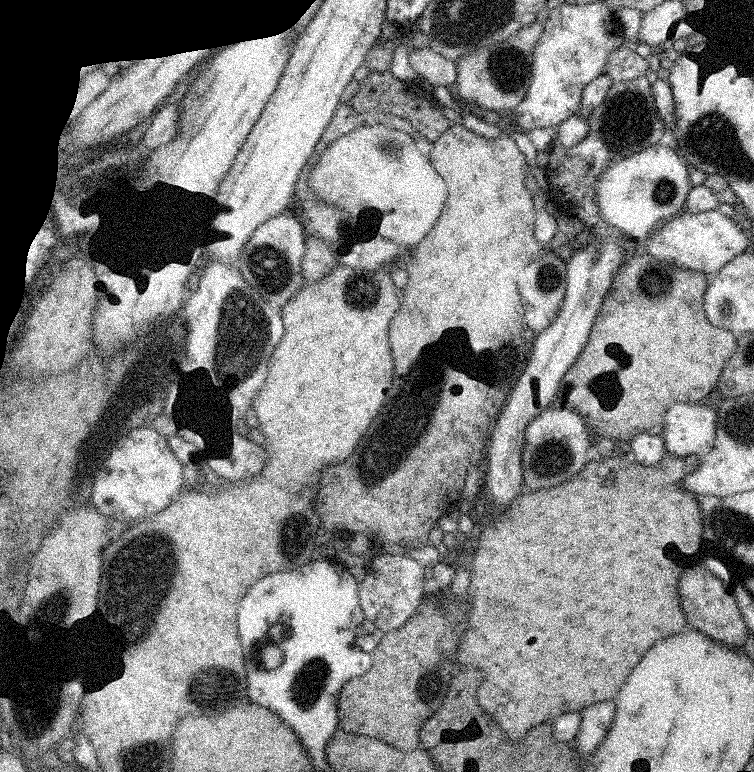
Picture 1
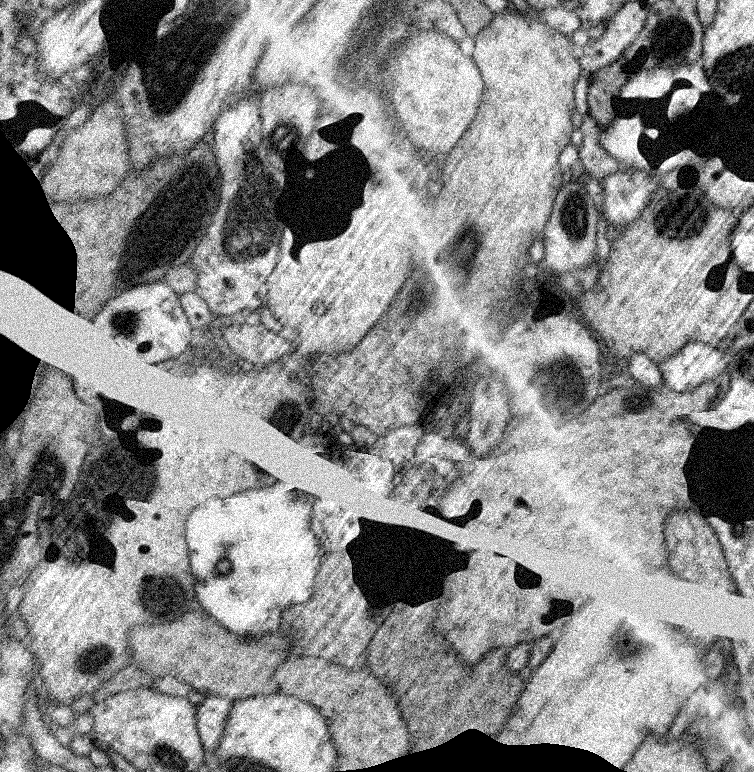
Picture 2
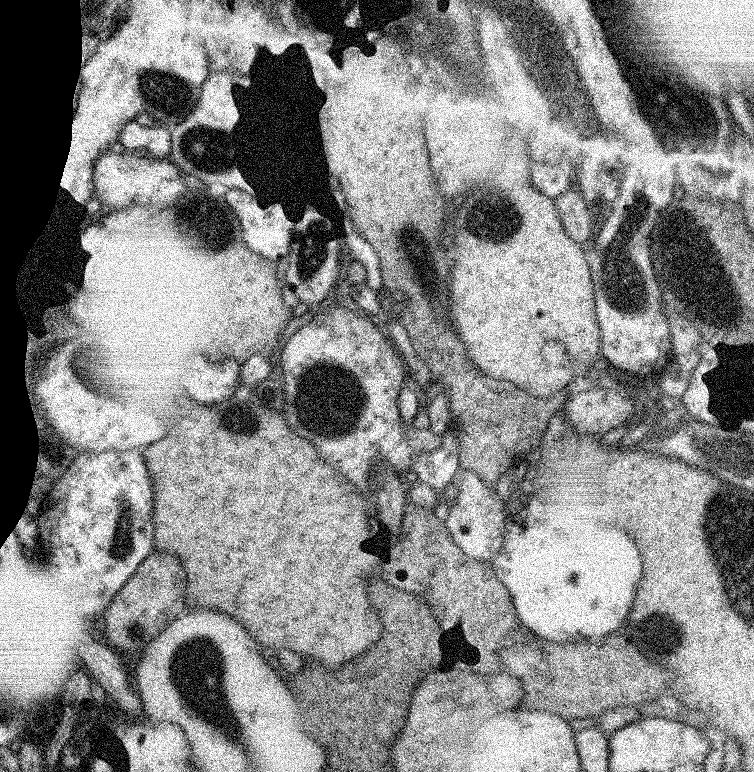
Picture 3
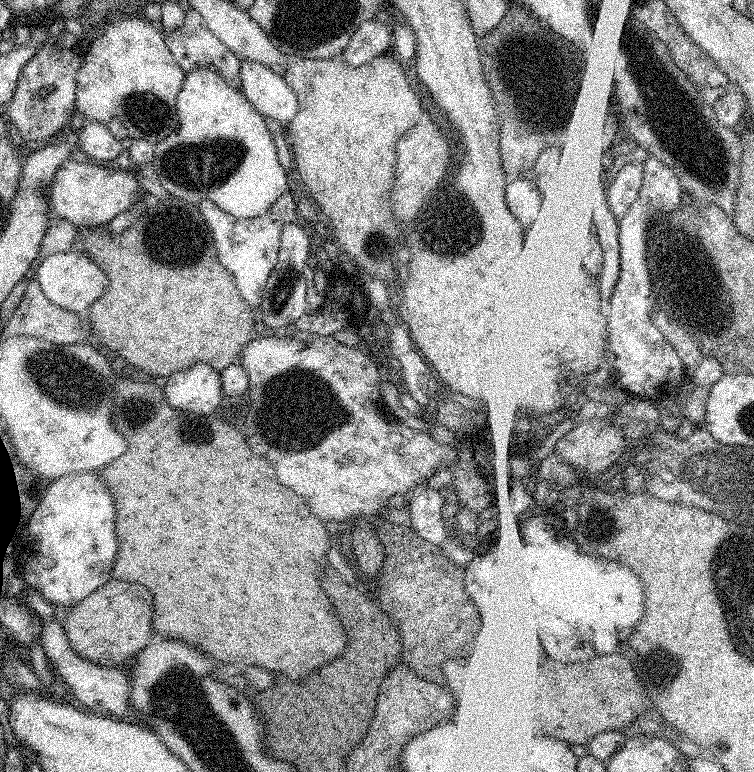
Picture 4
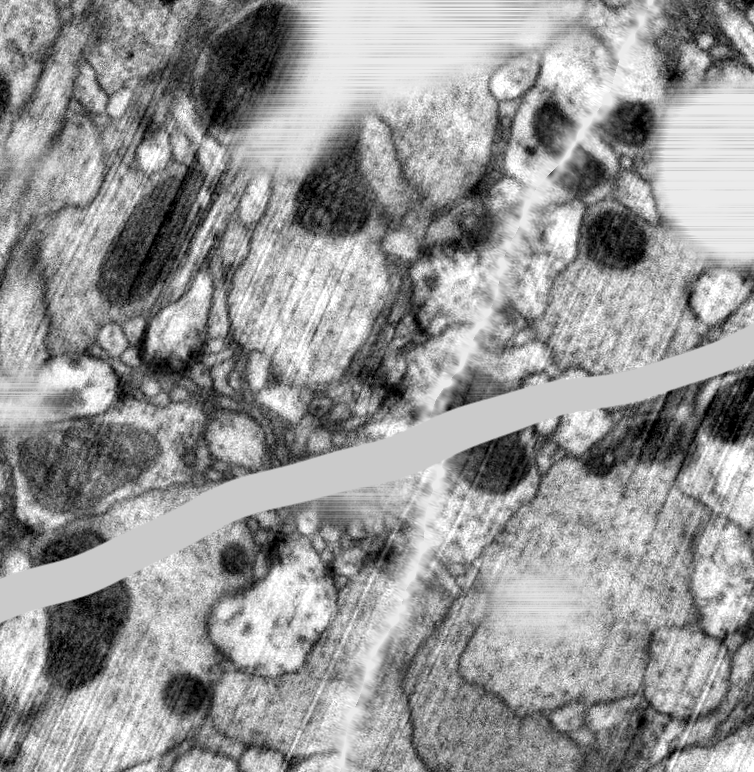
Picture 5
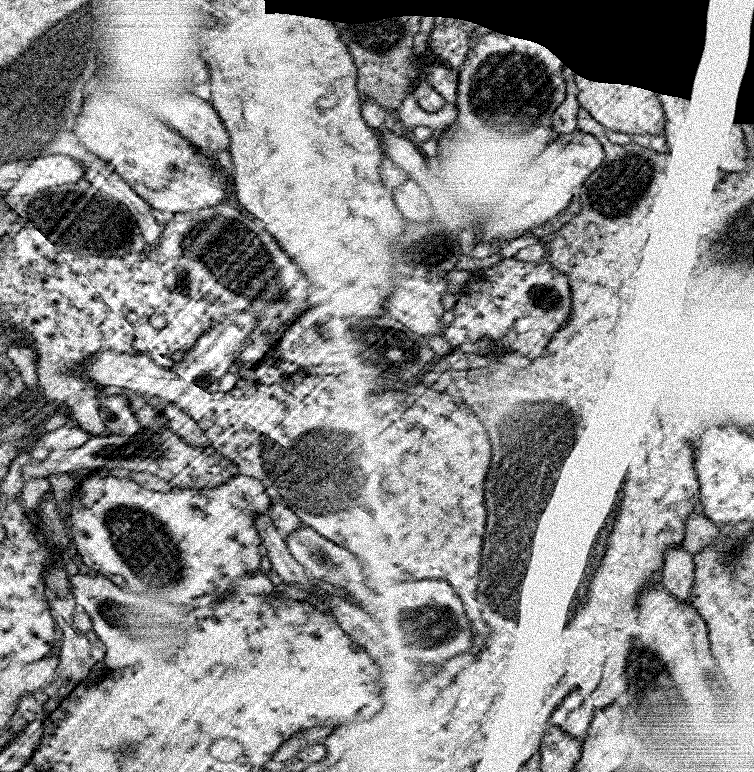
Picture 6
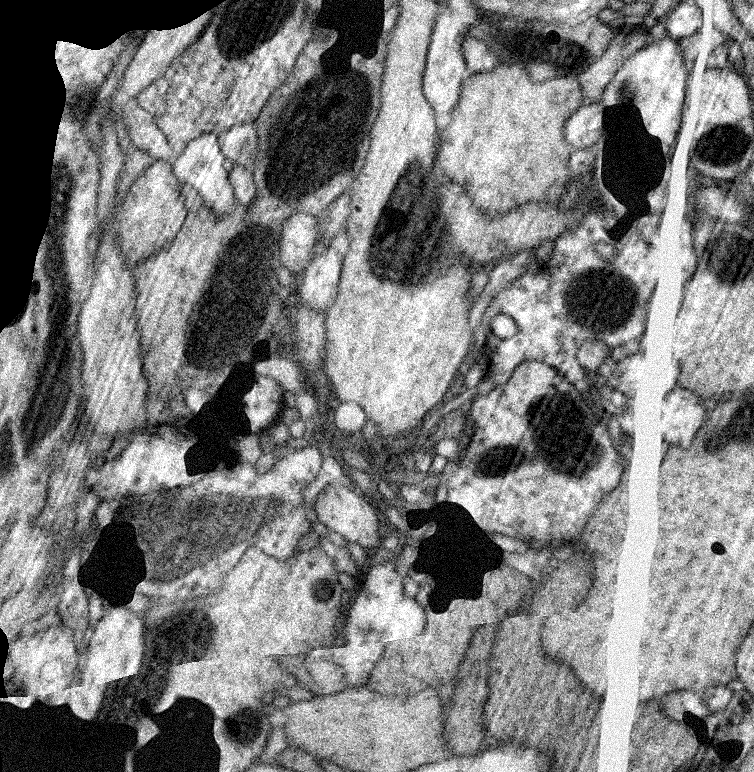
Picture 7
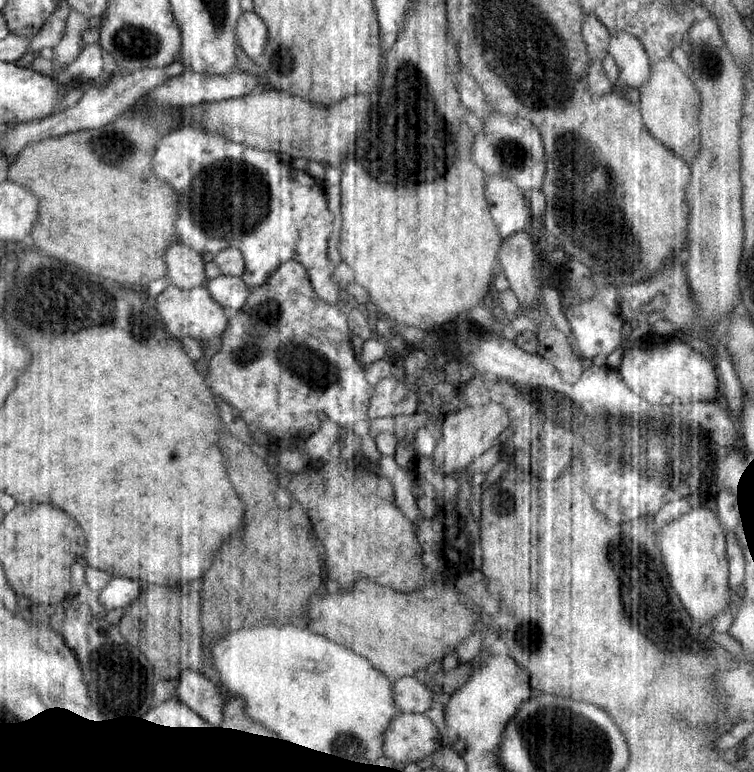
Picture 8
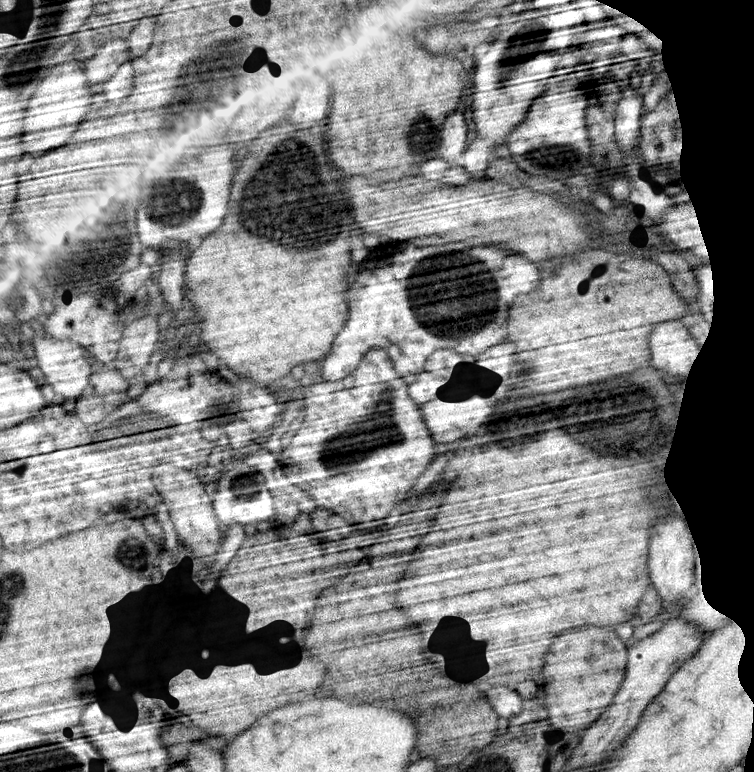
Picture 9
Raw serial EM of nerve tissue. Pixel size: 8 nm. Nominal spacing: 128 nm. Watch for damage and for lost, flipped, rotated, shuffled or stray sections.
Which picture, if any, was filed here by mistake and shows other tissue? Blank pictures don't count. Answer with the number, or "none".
6

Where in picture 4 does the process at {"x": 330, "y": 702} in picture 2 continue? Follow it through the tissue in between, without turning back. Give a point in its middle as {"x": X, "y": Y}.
{"x": 403, "y": 706}

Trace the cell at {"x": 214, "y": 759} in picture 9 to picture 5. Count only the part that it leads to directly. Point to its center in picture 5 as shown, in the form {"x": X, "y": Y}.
{"x": 260, "y": 765}

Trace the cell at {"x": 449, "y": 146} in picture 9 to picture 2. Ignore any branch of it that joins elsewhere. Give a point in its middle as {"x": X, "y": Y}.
{"x": 623, "y": 29}

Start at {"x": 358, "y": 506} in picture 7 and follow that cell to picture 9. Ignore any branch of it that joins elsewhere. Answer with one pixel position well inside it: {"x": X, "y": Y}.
{"x": 190, "y": 509}

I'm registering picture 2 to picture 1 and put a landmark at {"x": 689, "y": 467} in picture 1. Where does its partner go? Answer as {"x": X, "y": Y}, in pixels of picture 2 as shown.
{"x": 700, "y": 398}

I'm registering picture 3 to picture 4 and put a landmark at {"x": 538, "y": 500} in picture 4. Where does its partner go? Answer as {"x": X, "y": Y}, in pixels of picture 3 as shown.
{"x": 541, "y": 478}

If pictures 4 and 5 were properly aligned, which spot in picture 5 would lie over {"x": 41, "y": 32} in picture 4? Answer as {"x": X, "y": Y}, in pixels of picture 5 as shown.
{"x": 743, "y": 39}

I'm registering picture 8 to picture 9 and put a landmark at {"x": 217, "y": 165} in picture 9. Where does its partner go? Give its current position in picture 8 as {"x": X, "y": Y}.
{"x": 476, "y": 111}

